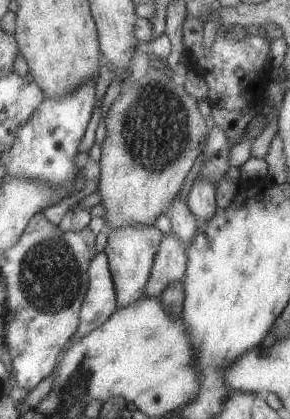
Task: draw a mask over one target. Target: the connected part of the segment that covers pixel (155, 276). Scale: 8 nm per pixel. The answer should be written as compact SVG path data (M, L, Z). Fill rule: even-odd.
M172 232L162 233L148 280L142 290L144 295L156 298L170 282L183 280L186 261L185 246L178 240L178 236Z

